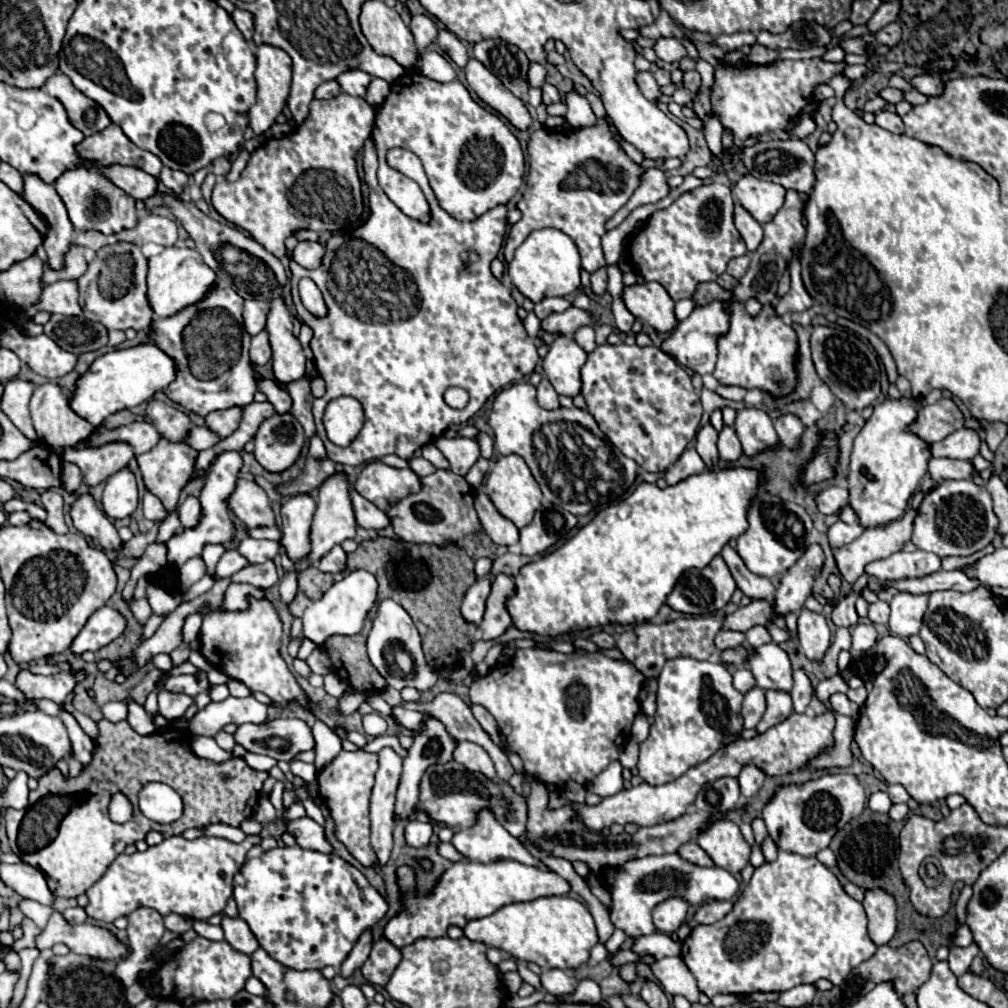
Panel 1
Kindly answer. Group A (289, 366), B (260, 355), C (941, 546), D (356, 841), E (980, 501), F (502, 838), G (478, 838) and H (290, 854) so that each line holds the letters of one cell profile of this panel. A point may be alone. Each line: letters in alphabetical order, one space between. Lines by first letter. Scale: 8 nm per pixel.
A
B
C E
D
F G
H

